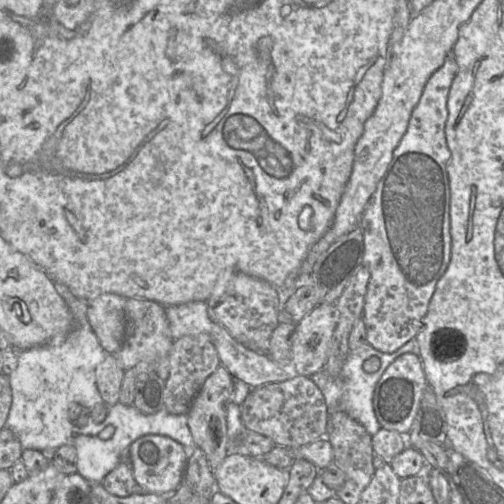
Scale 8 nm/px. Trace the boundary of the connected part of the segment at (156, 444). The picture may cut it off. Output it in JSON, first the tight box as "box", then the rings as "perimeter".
{"box":[127,435,193,496],"perimeter":[[[146,435],[135,440],[127,450],[133,476],[148,493],[168,496],[184,482],[188,458],[193,452],[175,440],[162,435]]]}

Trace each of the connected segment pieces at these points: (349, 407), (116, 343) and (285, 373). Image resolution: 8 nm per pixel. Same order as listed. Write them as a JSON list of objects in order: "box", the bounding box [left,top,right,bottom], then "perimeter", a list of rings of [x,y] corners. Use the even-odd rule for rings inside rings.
[{"box":[311,338,419,436],"perimeter":[[[416,338],[411,339],[393,353],[380,352],[377,349],[374,349],[367,342],[355,350],[349,350],[338,378],[330,376],[323,370],[313,374],[311,379],[325,398],[329,416],[336,412],[345,412],[351,418],[359,422],[371,436],[375,435],[381,428],[373,408],[373,395],[375,387],[387,367],[404,353],[414,353],[419,355],[419,346]],[[371,356],[376,356],[380,359],[380,367],[376,372],[368,373],[363,369],[362,365],[363,362]]]},{"box":[88,293,126,354],"perimeter":[[[103,293],[88,300],[88,321],[108,354],[116,353],[123,344],[126,300],[115,293]]]},{"box":[211,322,297,389],"perimeter":[[[212,322],[211,340],[221,364],[252,389],[271,382],[281,382],[297,375],[275,363],[267,353],[258,353],[237,342],[221,325]]]}]

